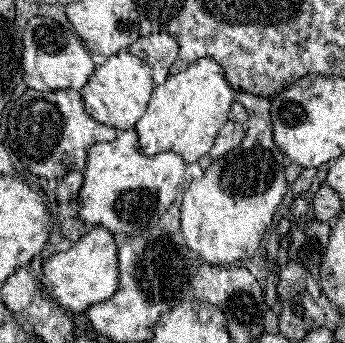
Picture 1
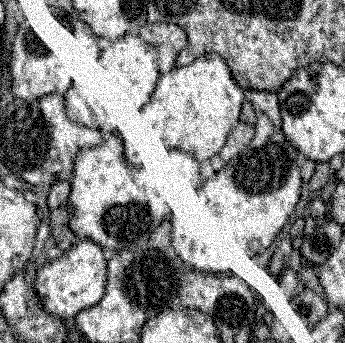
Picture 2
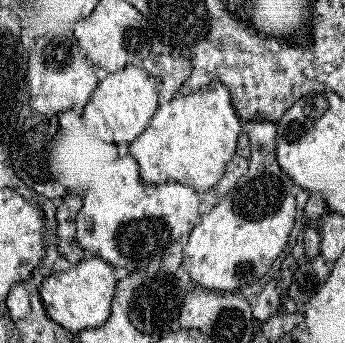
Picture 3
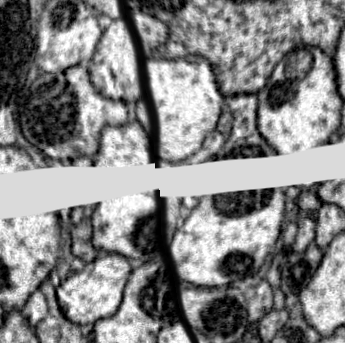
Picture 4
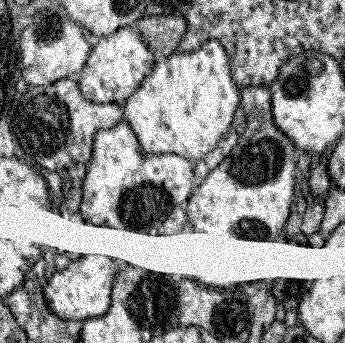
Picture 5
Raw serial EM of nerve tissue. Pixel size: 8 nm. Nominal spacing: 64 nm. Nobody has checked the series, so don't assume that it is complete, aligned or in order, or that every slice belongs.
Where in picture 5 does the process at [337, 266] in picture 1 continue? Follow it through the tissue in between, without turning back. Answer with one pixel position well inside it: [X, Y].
[342, 298]

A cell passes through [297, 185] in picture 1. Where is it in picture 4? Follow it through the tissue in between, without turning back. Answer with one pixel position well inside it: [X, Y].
[309, 201]

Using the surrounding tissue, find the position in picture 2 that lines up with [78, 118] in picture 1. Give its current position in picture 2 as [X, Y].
[61, 125]

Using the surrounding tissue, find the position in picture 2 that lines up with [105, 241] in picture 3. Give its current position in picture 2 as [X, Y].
[95, 226]

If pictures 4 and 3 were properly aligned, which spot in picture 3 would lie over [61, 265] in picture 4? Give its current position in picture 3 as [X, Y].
[45, 264]

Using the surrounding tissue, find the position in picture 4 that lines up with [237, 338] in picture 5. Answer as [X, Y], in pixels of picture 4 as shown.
[230, 334]

